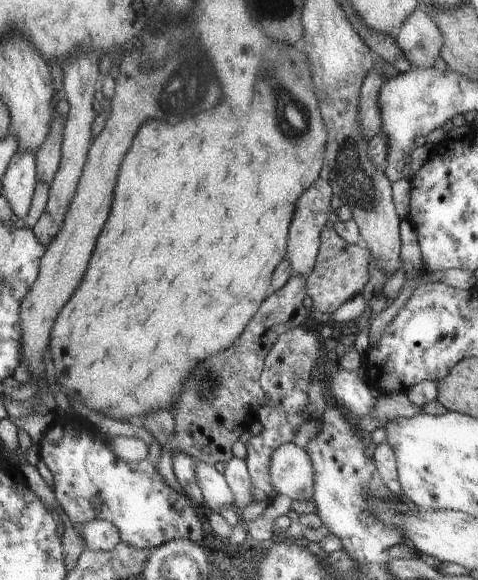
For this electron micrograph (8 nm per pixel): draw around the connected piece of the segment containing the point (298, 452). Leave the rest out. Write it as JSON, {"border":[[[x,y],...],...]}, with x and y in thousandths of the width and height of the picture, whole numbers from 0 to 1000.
{"border":[[[611,764],[577,771],[561,798],[561,826],[577,853],[594,853],[607,864],[657,860],[653,791],[632,771],[619,771]]]}

